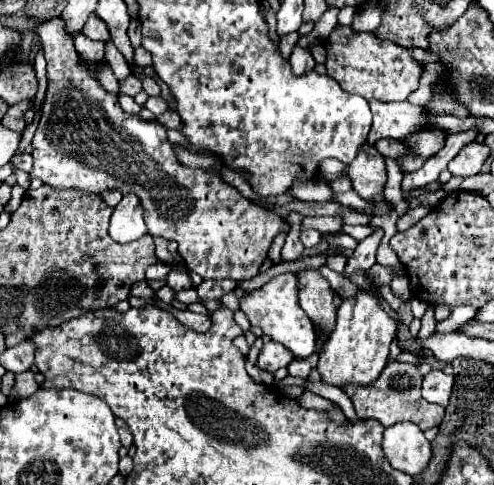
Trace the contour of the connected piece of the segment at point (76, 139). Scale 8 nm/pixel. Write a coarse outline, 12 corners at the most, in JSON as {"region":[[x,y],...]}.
{"region":[[61,19],[31,177],[135,193],[189,271],[243,281],[291,225],[177,161],[121,109]]}

